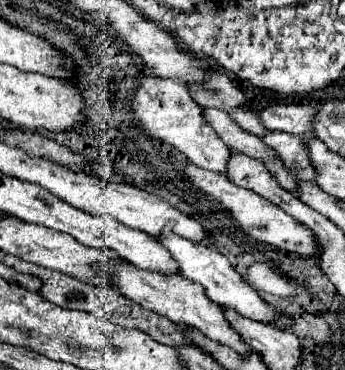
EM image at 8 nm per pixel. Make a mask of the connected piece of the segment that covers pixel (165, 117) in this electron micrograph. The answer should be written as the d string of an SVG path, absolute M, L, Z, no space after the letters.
M145 77L141 87L135 91L135 97L131 101L131 111L139 119L143 133L151 135L153 139L173 145L191 163L203 169L225 173L225 165L231 151L219 137L215 137L215 131L203 121L201 107L191 99L187 89L179 81L161 79L161 77Z

